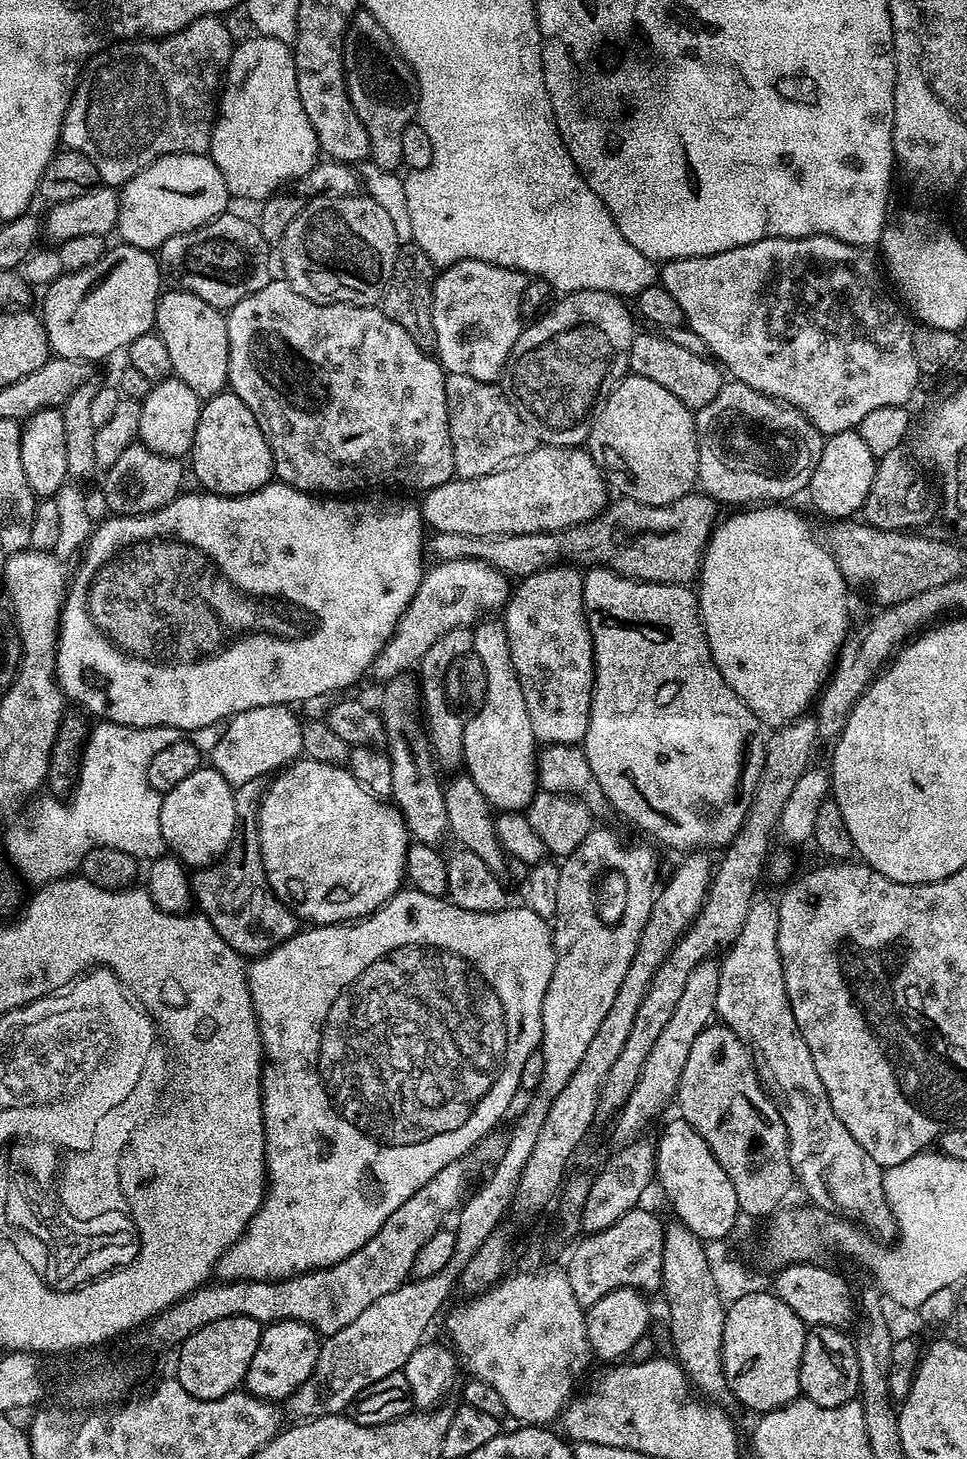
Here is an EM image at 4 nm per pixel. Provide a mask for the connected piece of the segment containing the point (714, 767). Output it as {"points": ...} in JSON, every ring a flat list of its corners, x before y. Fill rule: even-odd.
{"points":[[592,566,583,573,584,578,584,613,588,619,588,629,593,640,593,666,596,668,596,681,593,682,593,698,589,712,589,729,582,741,586,762,594,770,594,778,602,790,605,801,613,804,632,824,637,824,648,836,657,840,657,845,665,844,668,848,683,850,723,849,738,834,742,822,748,813,758,778,764,765,765,733,760,719,753,714,730,690,726,678,718,670,710,654,708,639,704,633,704,623,700,620,700,601,691,587,683,584,655,584,649,580,630,580,620,576,609,568]]}

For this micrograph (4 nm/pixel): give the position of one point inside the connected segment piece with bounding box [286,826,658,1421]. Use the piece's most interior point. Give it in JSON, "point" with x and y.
{"point":[592,957]}

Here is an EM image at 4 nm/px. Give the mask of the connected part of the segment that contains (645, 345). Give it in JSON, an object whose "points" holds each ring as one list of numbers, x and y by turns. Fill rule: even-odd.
{"points":[[656,330,648,331,652,332,637,331,633,335,628,351,629,369,635,375,650,378,650,382,658,382,658,386,670,390,670,394,674,394,674,398,681,400,687,408,699,410,714,402,722,383,721,369,708,356,690,354,690,350,670,342,667,335]]}

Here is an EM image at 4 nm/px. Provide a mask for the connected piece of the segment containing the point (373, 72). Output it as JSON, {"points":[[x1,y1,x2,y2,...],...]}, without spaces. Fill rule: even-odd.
{"points":[[357,10,348,22,344,35,344,77,348,83,348,97,358,114,358,118,366,126,366,134,370,138,370,160,381,173,392,174,404,163,402,158,402,130,413,123,418,116,418,97,420,88,416,85,416,76,407,60,401,56,394,46,390,34,382,30,382,22,374,18,366,10]]}

